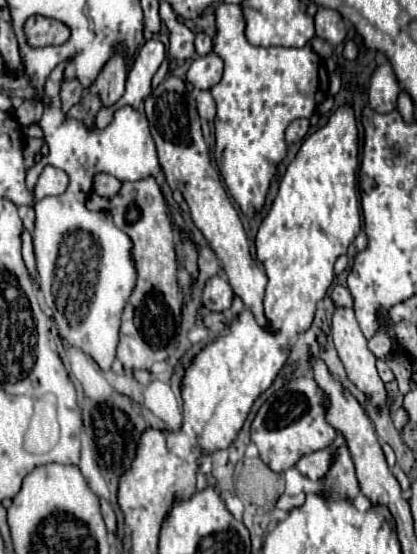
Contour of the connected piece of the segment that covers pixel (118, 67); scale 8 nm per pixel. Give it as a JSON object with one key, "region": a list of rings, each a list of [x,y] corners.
{"region":[[[123,55],[111,57],[95,81],[97,95],[99,95],[103,107],[111,107],[121,99],[121,95],[125,91],[125,79],[127,79],[125,57]]]}

